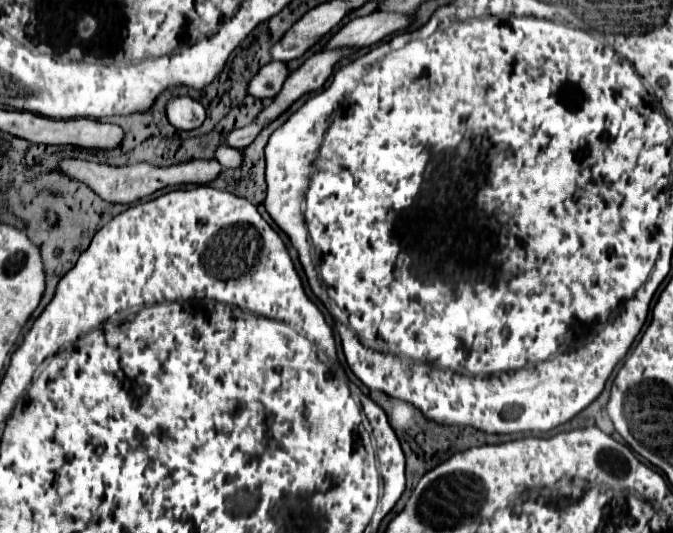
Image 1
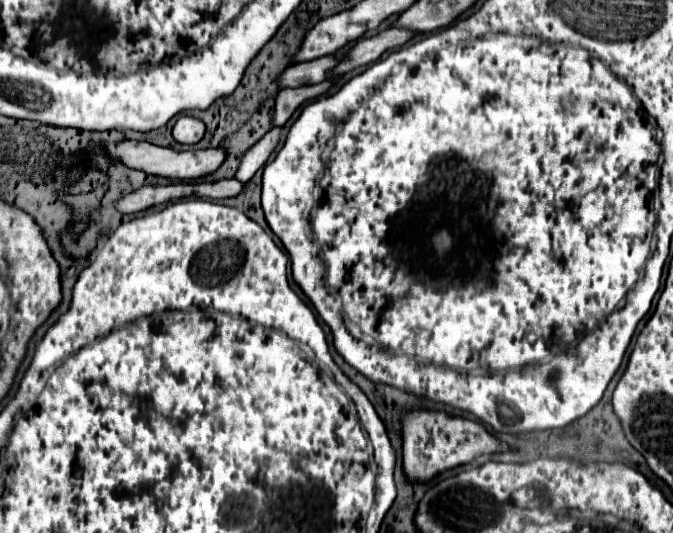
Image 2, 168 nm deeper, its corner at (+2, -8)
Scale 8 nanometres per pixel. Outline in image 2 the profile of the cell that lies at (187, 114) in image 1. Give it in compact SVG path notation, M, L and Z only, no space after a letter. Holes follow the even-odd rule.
M182 116L178 118L178 122L174 124L174 140L180 142L180 144L196 144L202 140L204 136L204 130L206 126L198 120L198 118L192 118L192 116Z

